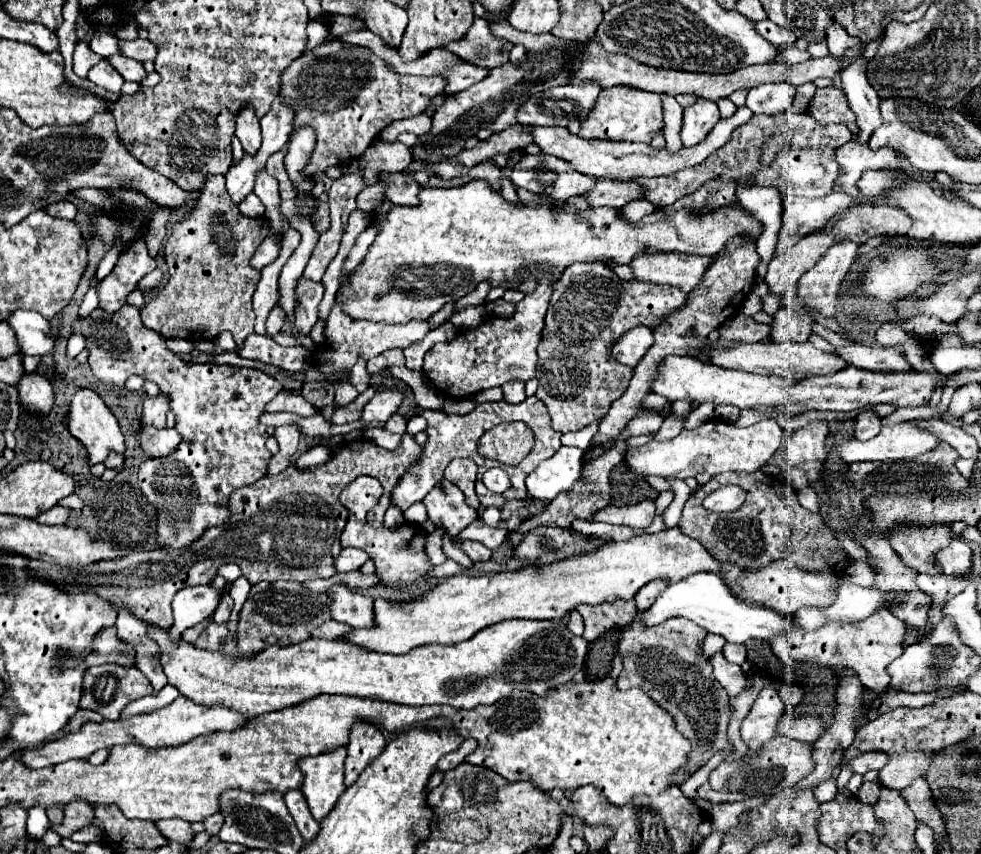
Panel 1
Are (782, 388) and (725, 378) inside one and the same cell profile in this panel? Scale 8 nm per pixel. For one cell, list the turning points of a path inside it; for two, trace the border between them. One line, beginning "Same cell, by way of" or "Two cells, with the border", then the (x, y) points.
Same cell, by way of (750, 392)

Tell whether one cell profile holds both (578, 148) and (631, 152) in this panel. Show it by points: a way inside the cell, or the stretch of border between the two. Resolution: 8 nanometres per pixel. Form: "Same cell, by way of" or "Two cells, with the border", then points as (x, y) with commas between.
Same cell, by way of (605, 149)

